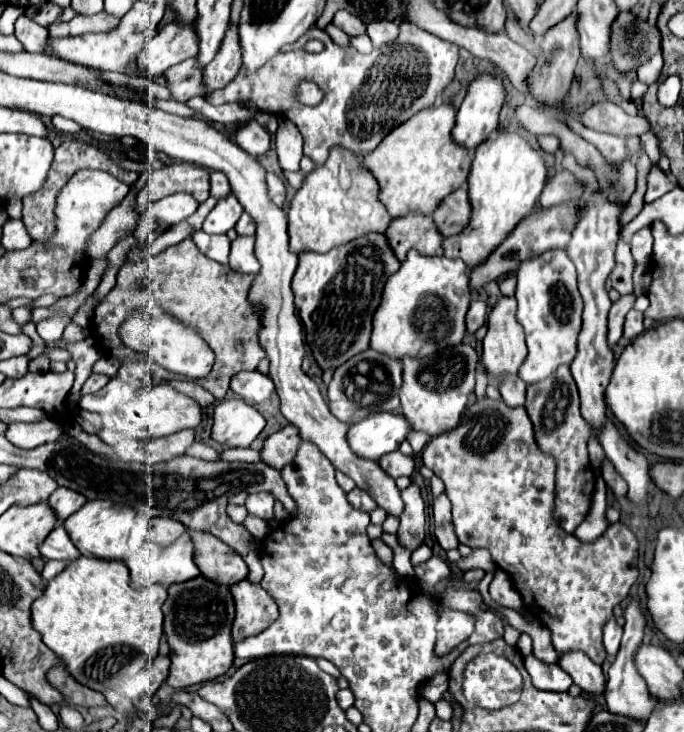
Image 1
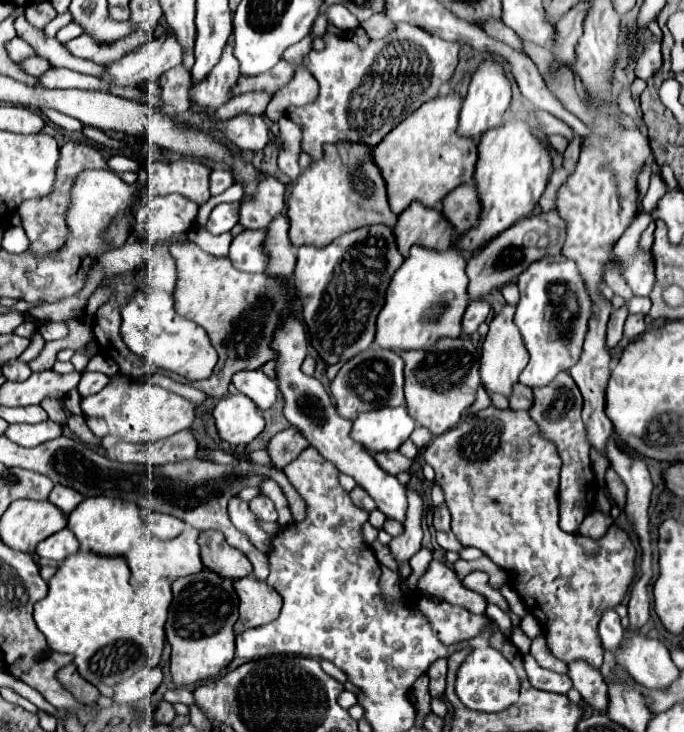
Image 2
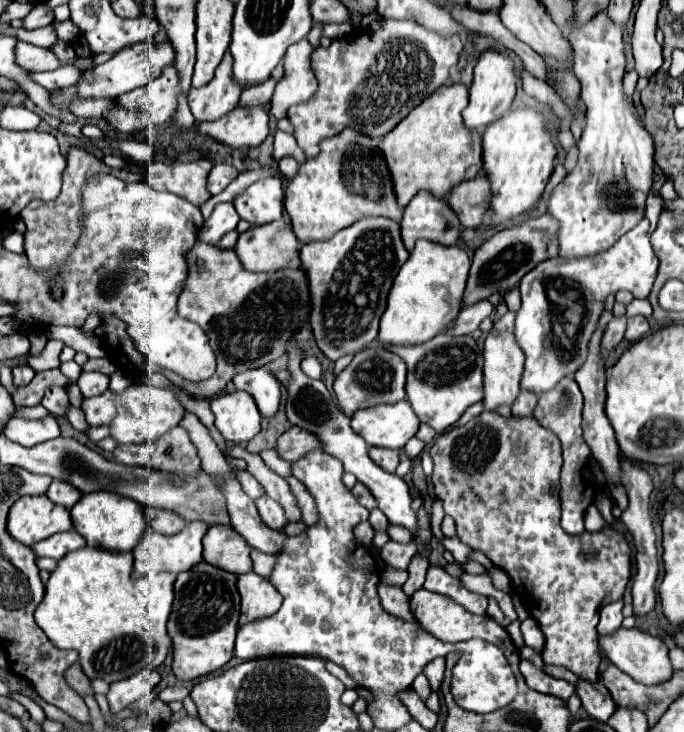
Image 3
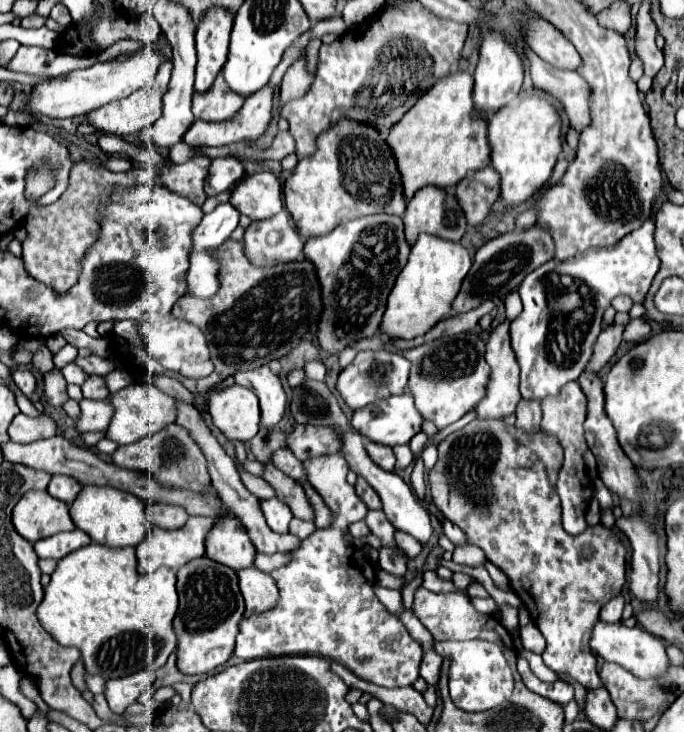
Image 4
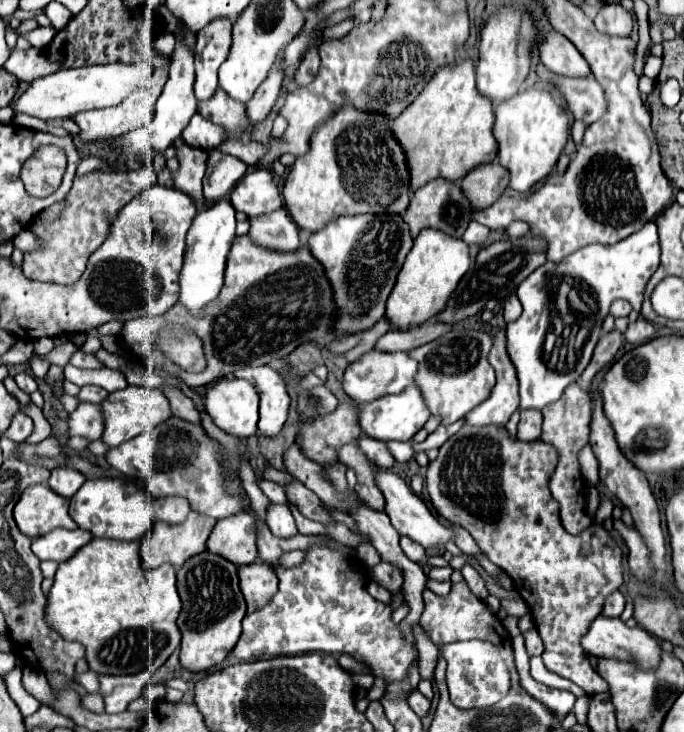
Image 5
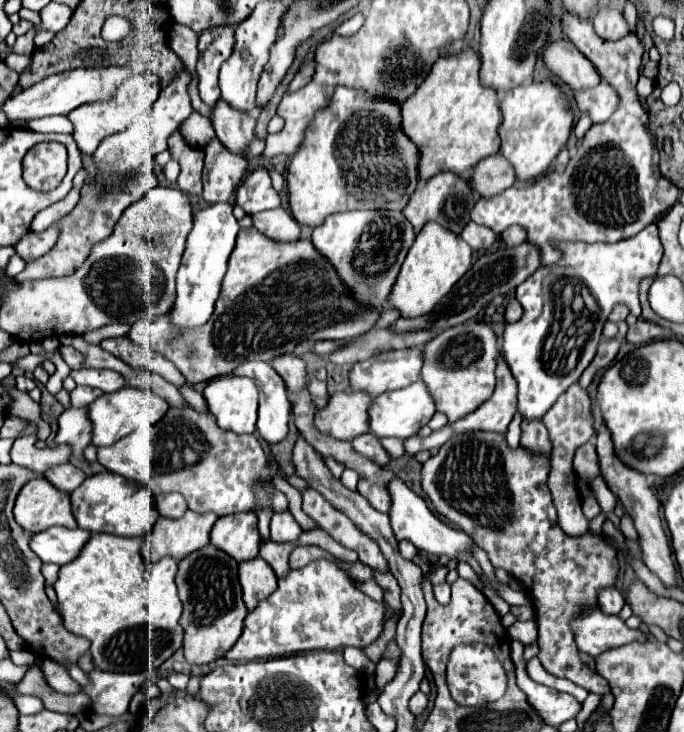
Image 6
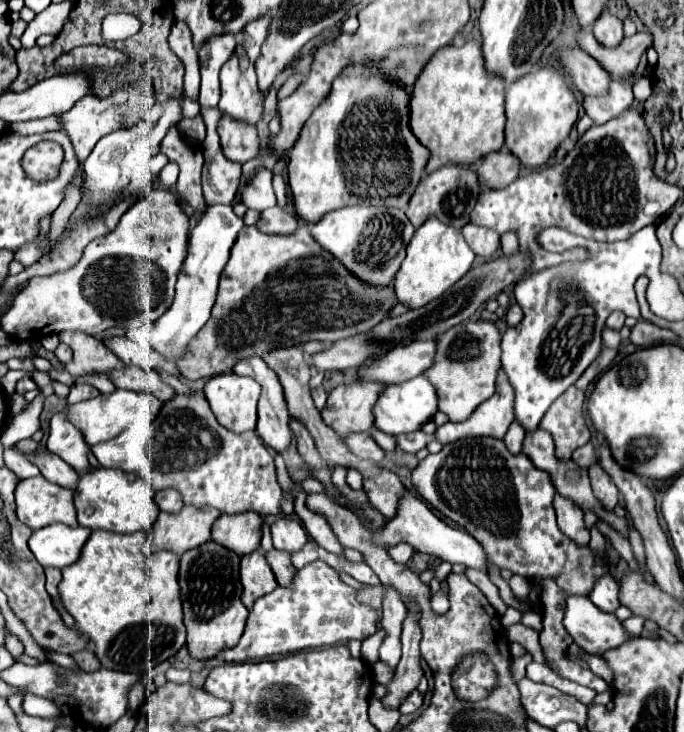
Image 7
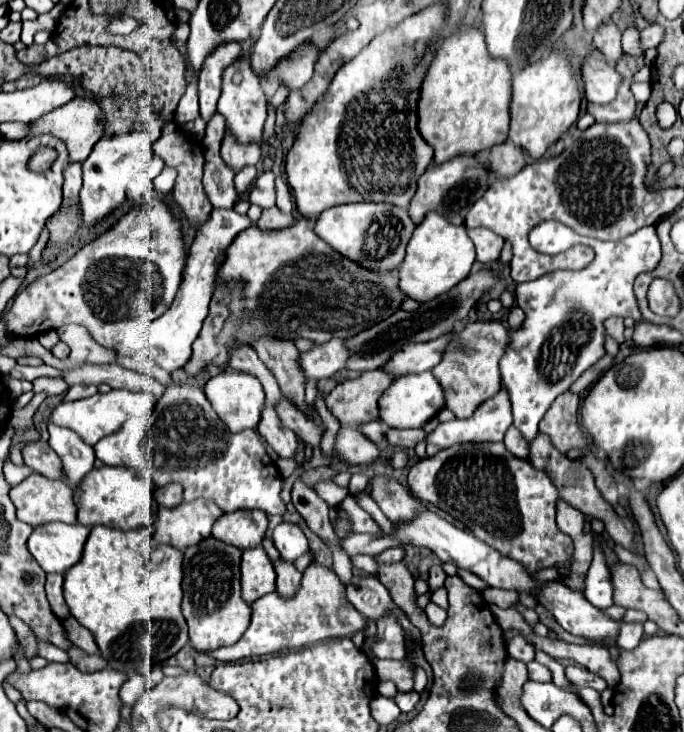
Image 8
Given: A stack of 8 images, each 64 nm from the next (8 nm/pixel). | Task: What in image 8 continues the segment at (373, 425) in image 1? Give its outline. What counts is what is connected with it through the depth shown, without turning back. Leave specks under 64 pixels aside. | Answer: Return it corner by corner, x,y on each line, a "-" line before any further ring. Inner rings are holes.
432,372
406,374
396,378
380,396
380,420
390,428
422,428
444,408
444,390

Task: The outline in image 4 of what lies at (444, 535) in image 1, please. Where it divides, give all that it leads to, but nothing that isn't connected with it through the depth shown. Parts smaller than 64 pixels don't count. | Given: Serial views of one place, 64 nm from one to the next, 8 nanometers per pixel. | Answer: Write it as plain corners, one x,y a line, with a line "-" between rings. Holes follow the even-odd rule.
456,546
454,550
454,558
452,558
456,564
462,564
462,566
486,566
486,556
480,548
474,548
474,546

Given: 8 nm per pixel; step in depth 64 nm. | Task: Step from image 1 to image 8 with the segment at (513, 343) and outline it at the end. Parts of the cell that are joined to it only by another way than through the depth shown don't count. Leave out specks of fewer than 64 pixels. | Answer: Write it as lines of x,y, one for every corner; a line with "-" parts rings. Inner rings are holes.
502,388
496,396
480,404
474,416
442,422
434,432
428,434
426,440
438,448
450,448
462,442
502,442
510,424
512,412
508,394

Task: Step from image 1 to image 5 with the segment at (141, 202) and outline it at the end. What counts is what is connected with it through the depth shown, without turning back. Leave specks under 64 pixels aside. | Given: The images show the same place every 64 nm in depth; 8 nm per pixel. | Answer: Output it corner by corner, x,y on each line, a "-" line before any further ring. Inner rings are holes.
178,138
174,142
174,146
176,146
176,160
180,162
178,172
172,176
174,186
180,192
200,200
202,198
202,178
204,178
204,170
206,170
208,152
184,144
182,138

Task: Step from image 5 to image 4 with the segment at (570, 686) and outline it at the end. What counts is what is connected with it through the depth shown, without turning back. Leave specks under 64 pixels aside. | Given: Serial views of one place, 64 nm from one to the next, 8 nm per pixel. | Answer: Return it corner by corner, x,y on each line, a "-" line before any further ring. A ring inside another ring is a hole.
524,650
524,652
522,652
522,656
528,660
530,670
532,670
532,672
542,680
542,682
556,682
556,680
560,680
560,678
558,678
558,674
556,674
556,672
552,672
552,670
542,662
542,656
532,654
532,652
528,652
528,650

